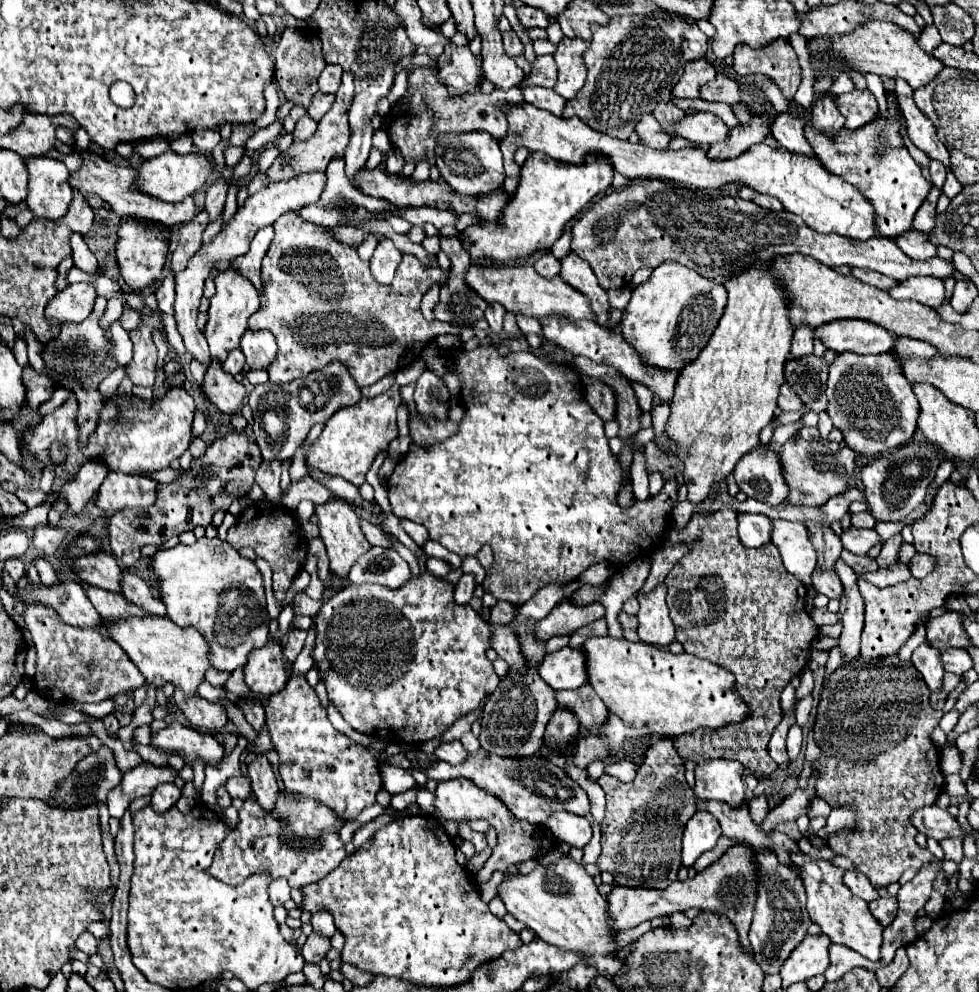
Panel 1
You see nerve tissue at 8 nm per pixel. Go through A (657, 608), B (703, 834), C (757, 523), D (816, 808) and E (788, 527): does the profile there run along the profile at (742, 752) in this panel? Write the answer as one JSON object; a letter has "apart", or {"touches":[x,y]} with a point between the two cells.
{"A":{"touches":[668,610]},"B":"apart","C":{"touches":[745,544]},"D":"apart","E":{"touches":[784,566]}}

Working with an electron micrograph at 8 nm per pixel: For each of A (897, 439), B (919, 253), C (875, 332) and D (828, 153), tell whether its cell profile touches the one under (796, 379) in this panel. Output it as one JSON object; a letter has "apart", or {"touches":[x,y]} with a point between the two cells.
{"A":{"touches":[826,382]},"B":"apart","C":{"touches":[833,350]},"D":"apart"}

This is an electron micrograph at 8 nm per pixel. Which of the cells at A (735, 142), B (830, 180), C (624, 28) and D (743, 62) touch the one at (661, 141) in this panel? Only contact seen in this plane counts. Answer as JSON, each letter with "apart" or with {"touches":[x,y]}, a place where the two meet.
{"A":"apart","B":{"touches":[651,147]},"C":{"touches":[640,118]},"D":"apart"}

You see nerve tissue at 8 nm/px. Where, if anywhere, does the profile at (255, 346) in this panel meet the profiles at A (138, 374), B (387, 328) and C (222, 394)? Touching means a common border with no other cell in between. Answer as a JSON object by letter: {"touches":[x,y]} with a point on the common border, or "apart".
{"A":"apart","B":{"touches":[276,341]},"C":"apart"}

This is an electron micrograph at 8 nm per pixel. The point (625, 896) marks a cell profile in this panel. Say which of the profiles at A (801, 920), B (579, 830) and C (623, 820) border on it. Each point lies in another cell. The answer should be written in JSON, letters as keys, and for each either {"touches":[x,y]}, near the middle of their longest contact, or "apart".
{"A":{"touches":[755,903]},"B":"apart","C":{"touches":[645,887]}}

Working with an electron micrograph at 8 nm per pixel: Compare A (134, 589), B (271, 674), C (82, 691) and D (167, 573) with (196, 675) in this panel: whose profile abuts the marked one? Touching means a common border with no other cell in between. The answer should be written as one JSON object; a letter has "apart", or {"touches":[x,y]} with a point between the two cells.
{"A":{"touches":[155,615]},"B":"apart","C":{"touches":[127,656]},"D":{"touches":[198,631]}}

